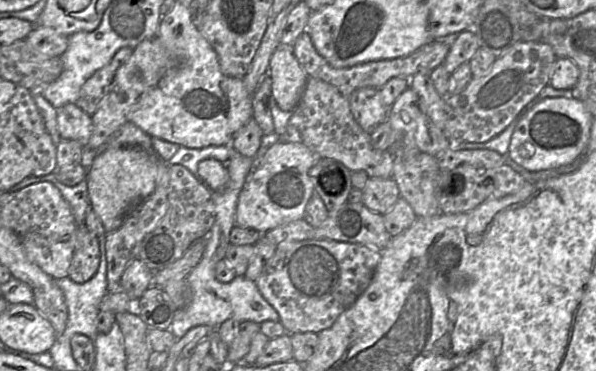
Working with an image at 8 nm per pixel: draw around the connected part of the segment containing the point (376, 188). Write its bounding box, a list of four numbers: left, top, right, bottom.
[363,177,400,214]

